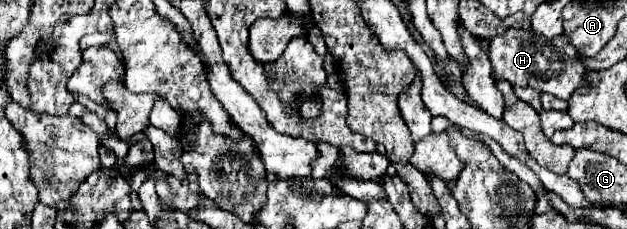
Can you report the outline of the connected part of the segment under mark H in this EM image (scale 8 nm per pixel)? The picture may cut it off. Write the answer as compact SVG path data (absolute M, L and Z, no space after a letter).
M507 29L503 35L493 37L489 43L489 59L493 65L493 79L505 79L513 87L531 87L539 93L551 93L565 101L577 87L587 83L587 69L579 59L569 59L549 39L525 29Z

